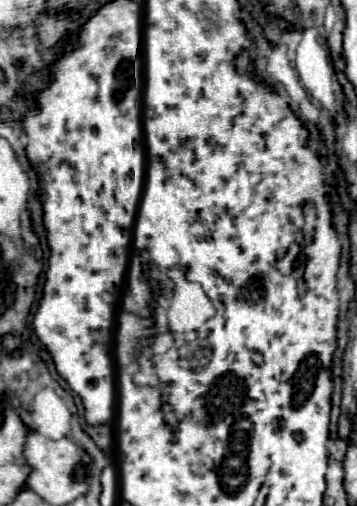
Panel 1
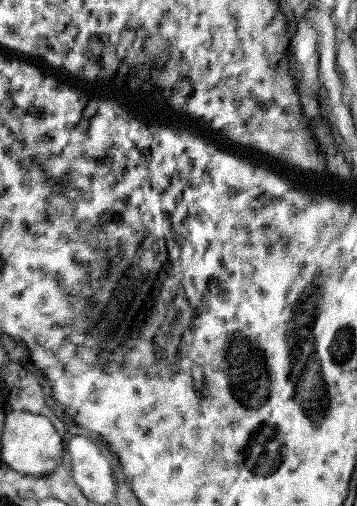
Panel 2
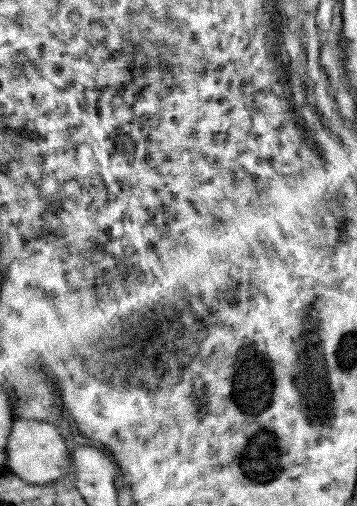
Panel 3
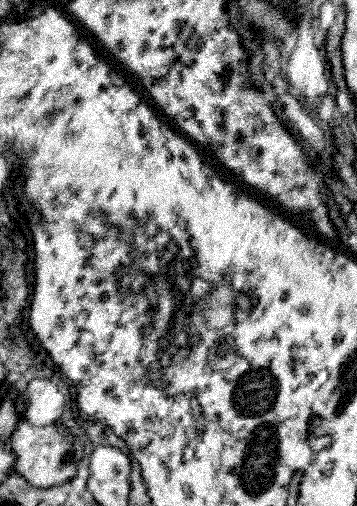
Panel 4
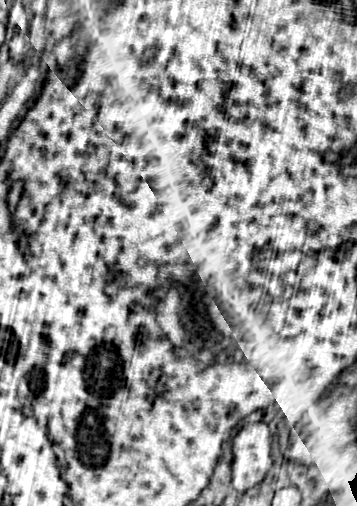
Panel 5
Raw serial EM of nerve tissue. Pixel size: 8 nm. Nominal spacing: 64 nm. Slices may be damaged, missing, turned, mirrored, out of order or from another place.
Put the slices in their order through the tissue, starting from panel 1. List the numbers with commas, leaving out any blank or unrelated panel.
1, 4, 5, 3, 2

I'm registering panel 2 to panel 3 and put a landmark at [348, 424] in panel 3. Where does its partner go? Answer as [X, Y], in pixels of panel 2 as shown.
[342, 415]

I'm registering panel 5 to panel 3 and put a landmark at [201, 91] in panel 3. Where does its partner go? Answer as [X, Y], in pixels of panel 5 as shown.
[161, 108]

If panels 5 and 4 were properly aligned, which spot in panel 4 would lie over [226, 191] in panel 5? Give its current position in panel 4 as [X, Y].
[149, 143]

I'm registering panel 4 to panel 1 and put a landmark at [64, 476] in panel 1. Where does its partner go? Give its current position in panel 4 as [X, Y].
[53, 460]

